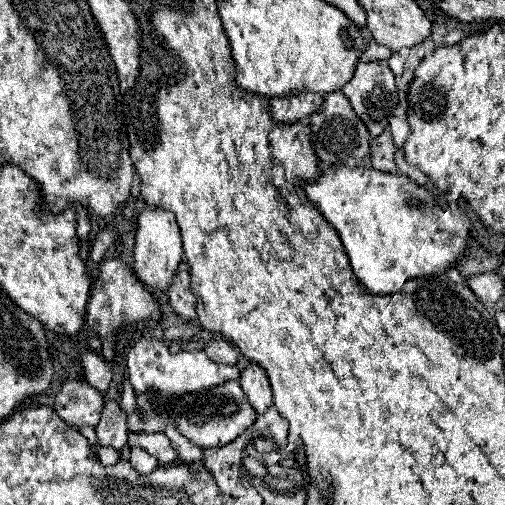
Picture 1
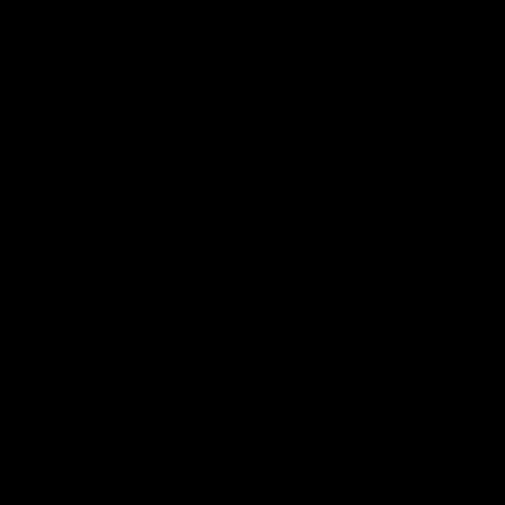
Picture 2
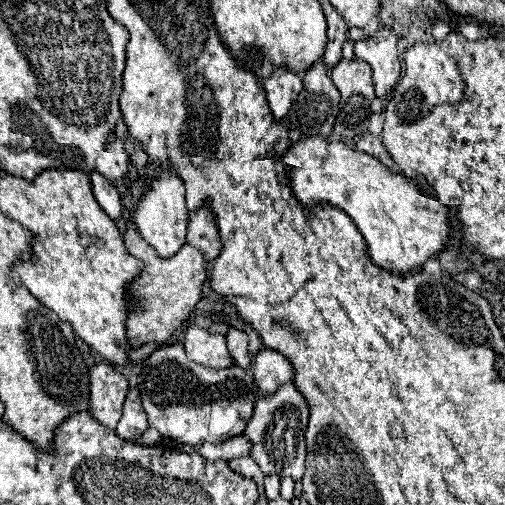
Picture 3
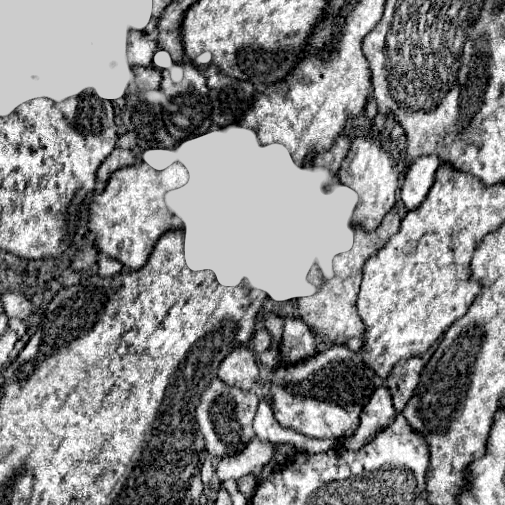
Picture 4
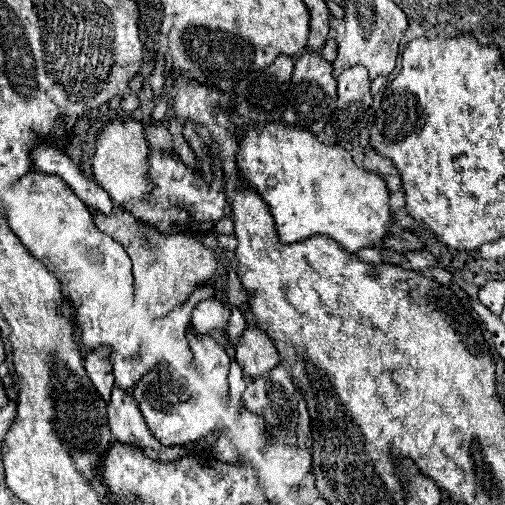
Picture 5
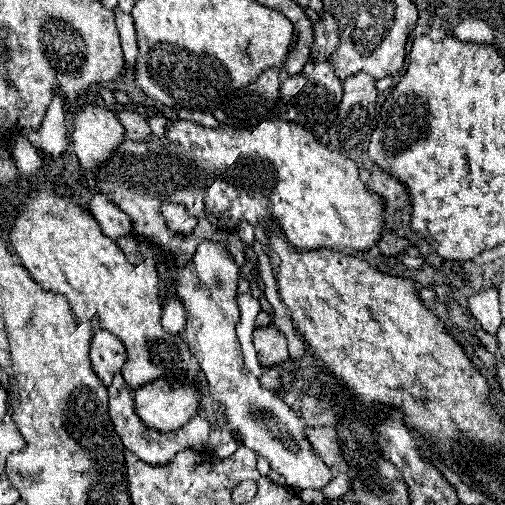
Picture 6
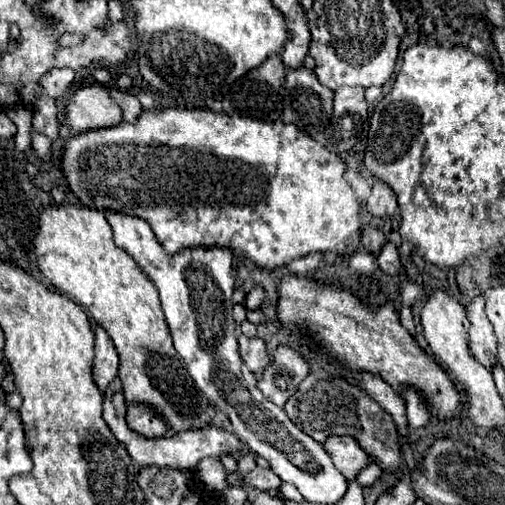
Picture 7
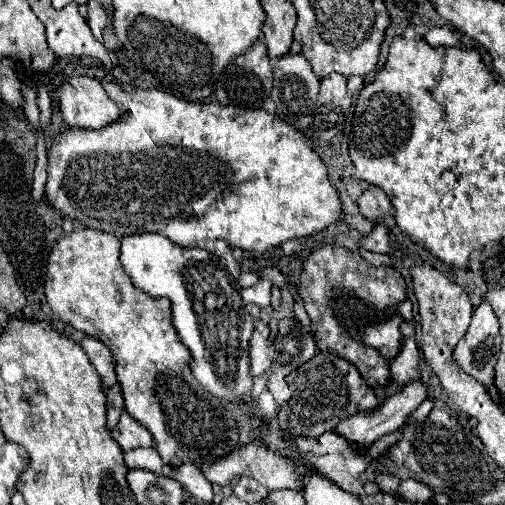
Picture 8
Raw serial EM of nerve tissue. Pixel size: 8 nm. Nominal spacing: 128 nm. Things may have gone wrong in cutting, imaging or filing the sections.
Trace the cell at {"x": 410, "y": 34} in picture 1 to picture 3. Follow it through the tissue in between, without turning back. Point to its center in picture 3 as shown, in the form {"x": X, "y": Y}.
{"x": 358, "y": 2}

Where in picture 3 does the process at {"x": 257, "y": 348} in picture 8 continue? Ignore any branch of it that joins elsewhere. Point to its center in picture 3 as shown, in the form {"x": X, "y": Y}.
{"x": 272, "y": 370}

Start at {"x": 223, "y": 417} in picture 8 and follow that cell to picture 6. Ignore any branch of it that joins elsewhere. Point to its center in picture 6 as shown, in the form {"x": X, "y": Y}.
{"x": 62, "y": 248}

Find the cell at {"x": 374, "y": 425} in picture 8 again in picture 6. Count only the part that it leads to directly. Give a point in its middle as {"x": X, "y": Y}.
{"x": 324, "y": 440}

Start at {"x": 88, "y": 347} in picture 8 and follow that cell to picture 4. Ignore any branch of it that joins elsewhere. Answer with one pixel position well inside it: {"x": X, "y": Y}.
{"x": 402, "y": 380}

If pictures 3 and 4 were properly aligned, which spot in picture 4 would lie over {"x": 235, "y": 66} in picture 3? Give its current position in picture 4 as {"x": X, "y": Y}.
{"x": 265, "y": 72}

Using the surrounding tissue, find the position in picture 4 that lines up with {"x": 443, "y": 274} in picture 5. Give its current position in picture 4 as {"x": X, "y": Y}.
{"x": 68, "y": 289}

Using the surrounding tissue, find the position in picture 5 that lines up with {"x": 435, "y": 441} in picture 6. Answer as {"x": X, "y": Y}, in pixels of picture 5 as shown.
{"x": 423, "y": 440}

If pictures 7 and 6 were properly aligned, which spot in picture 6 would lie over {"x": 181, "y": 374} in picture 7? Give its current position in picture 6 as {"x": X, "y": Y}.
{"x": 186, "y": 365}

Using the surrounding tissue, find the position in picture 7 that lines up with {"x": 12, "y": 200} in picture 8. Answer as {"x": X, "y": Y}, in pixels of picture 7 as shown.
{"x": 2, "y": 188}

